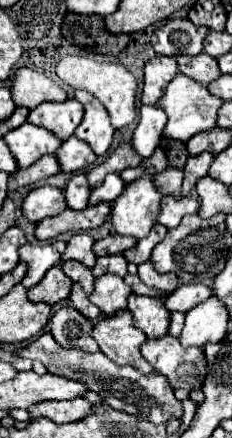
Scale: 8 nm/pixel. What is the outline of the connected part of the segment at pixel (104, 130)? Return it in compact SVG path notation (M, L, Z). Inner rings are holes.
M75 90L75 100L83 104L83 112L85 112L81 124L75 130L75 136L79 140L85 140L97 156L105 154L113 140L113 128L109 124L107 110L89 92Z

